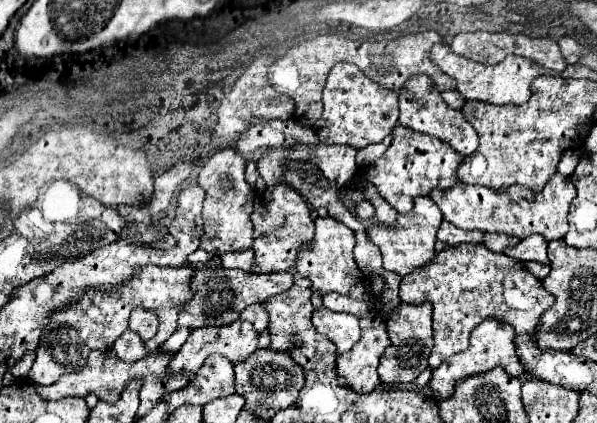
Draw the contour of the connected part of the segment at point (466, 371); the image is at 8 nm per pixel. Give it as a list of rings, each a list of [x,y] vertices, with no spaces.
[[[484,320],[470,334],[470,348],[460,352],[460,354],[456,354],[456,356],[452,356],[452,358],[448,358],[448,362],[442,362],[442,366],[432,372],[432,378],[430,378],[432,400],[436,404],[440,404],[442,400],[446,400],[446,398],[450,398],[454,394],[454,384],[458,380],[474,376],[474,374],[488,372],[488,370],[492,370],[496,366],[502,366],[512,376],[520,376],[524,372],[524,368],[518,362],[516,350],[514,350],[512,326],[508,326],[504,322],[496,322],[496,320]]]

